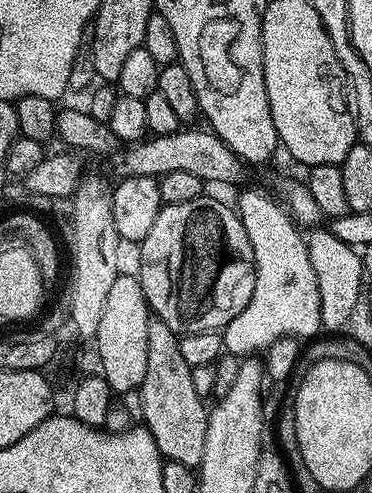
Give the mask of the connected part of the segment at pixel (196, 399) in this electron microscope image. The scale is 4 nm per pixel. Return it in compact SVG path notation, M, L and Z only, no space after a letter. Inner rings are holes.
M152 316L149 320L149 364L145 364L145 380L137 391L143 409L142 425L153 436L159 453L169 462L198 467L205 452L205 428L208 407L193 388L191 366L185 364L179 347L180 335L169 324Z

